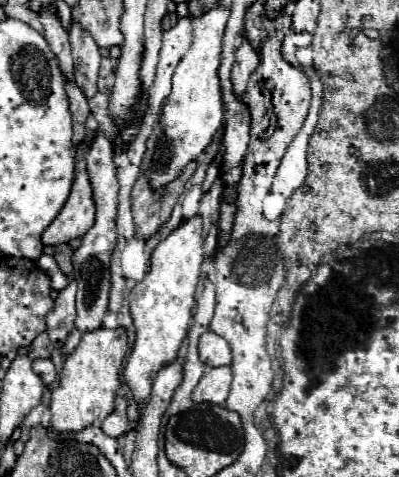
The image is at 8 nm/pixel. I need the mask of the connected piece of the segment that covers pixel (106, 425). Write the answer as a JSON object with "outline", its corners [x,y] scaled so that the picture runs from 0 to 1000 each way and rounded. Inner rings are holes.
{"outline":[[[293,832],[288,836],[288,862],[263,874],[253,899],[273,916],[298,916],[298,912],[318,908],[318,895],[323,895],[323,883],[318,883],[318,841],[313,841],[313,832]]]}

